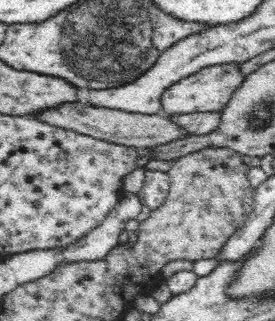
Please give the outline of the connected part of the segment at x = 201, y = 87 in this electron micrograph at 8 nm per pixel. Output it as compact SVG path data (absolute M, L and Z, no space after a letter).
M229 63L222 65L215 65L210 67L202 68L201 71L196 72L194 75L187 77L186 79L180 80L179 83L170 86L165 93L162 94L162 110L161 114L187 114L192 112L221 112L223 108L230 103L231 97L234 92L242 87L246 75L241 72L238 63Z

